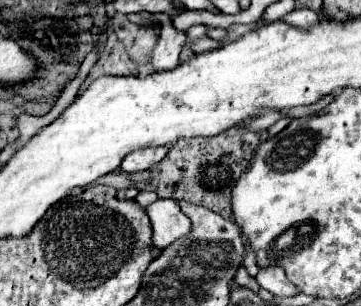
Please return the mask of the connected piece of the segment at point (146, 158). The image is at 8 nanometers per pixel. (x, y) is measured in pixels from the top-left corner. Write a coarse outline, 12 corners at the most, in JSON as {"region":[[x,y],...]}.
{"region":[[168,147],[138,149],[124,157],[120,169],[144,171],[168,155]]}

